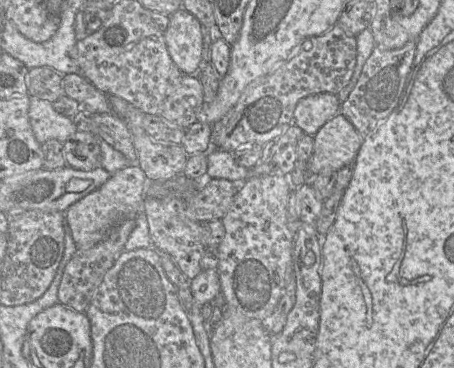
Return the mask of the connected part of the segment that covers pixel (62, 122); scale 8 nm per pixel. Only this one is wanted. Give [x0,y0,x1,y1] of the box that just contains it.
[28,96,77,144]

